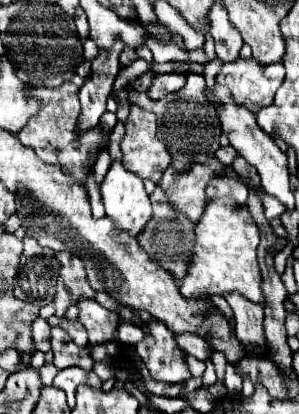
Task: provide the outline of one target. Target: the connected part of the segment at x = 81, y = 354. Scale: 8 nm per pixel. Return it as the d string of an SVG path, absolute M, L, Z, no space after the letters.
M61 327L51 329L51 349L53 349L53 363L57 369L65 369L71 365L77 365L85 371L93 369L93 357L91 357L91 345L79 347L73 343L73 339L63 331Z

